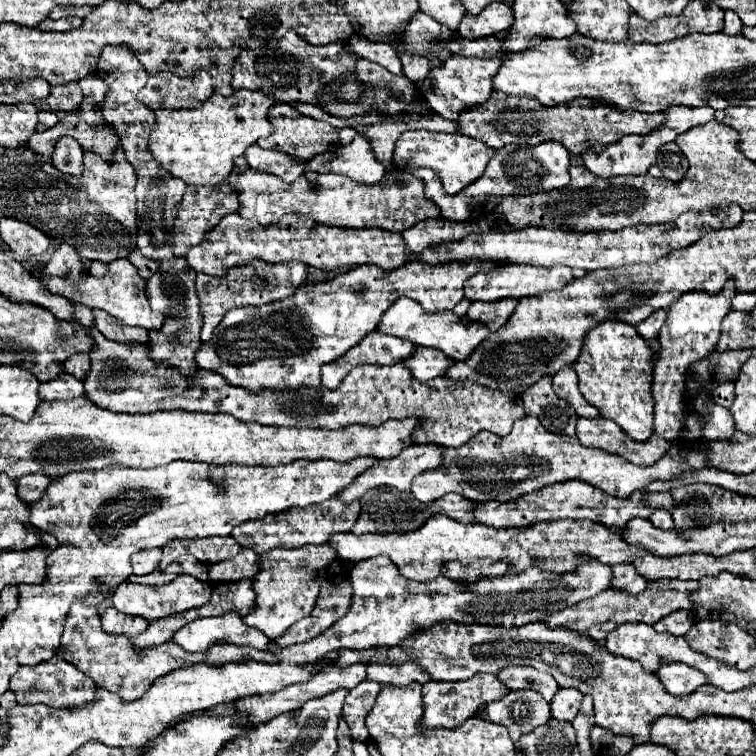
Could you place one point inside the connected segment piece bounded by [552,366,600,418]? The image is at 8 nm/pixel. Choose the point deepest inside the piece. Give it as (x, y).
(565, 382)

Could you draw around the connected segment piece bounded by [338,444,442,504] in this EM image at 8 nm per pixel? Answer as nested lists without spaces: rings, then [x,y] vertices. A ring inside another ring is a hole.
[[[412,444],[412,446],[404,448],[404,452],[396,458],[378,460],[376,464],[372,464],[372,468],[364,470],[364,474],[360,474],[348,488],[344,488],[344,492],[338,492],[338,498],[344,504],[350,504],[354,500],[360,500],[370,488],[376,488],[376,486],[390,486],[390,488],[398,488],[400,492],[410,492],[412,478],[416,478],[420,472],[438,468],[440,460],[442,460],[442,456],[440,456],[440,448],[436,444]]]

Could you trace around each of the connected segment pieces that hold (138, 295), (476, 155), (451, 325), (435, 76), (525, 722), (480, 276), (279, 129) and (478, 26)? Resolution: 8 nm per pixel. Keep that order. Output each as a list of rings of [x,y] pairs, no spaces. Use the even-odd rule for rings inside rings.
[[[130,260],[110,262],[108,274],[102,278],[94,278],[90,274],[84,274],[78,278],[78,282],[74,282],[74,280],[52,276],[52,278],[44,280],[44,284],[52,294],[60,294],[74,304],[84,304],[88,308],[100,308],[128,326],[142,326],[146,330],[160,330],[164,326],[164,314],[154,312],[150,308],[148,296],[146,296],[146,282],[144,282],[144,278],[138,276],[138,272],[130,264]]]
[[[408,130],[398,138],[392,162],[396,164],[398,170],[406,170],[406,172],[418,166],[430,166],[440,174],[444,190],[448,194],[456,194],[484,174],[488,160],[492,156],[494,156],[492,148],[486,148],[480,140],[474,140],[460,132],[444,134],[444,132],[428,132],[428,130]]]
[[[404,296],[388,308],[378,330],[384,334],[390,334],[390,336],[412,340],[418,346],[438,348],[452,360],[466,360],[474,352],[474,348],[490,336],[490,330],[486,330],[486,324],[480,324],[478,320],[470,320],[468,316],[456,316],[452,310],[430,314],[430,312],[424,312],[420,304],[404,298]]]
[[[452,56],[444,62],[442,68],[430,70],[428,78],[424,80],[426,88],[426,102],[446,120],[458,120],[460,112],[466,108],[484,104],[490,94],[492,94],[492,78],[496,76],[502,60],[496,58],[462,58],[462,56]]]
[[[534,690],[508,692],[504,698],[488,704],[482,710],[482,716],[488,722],[506,726],[512,742],[520,740],[520,736],[532,732],[532,728],[538,728],[552,718],[550,704]]]
[[[510,264],[504,268],[492,268],[488,272],[478,272],[468,278],[464,292],[468,300],[482,300],[482,302],[496,302],[502,298],[522,298],[534,296],[546,290],[560,290],[572,280],[572,268],[556,266],[556,268],[532,268],[526,264]]]
[[[276,104],[270,110],[268,118],[274,124],[274,132],[268,138],[258,140],[258,146],[262,146],[262,148],[284,152],[284,154],[292,156],[294,160],[312,160],[312,156],[328,152],[330,144],[336,144],[336,128],[332,128],[328,122],[298,114],[290,104]]]
[[[492,2],[486,6],[478,16],[464,16],[460,22],[460,36],[462,38],[484,38],[496,36],[506,32],[512,26],[512,6],[508,2]]]

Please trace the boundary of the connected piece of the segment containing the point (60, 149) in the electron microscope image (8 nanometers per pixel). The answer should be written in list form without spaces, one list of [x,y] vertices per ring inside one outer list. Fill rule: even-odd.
[[[60,138],[52,154],[52,164],[68,176],[80,176],[80,172],[84,170],[80,144],[74,138]]]

